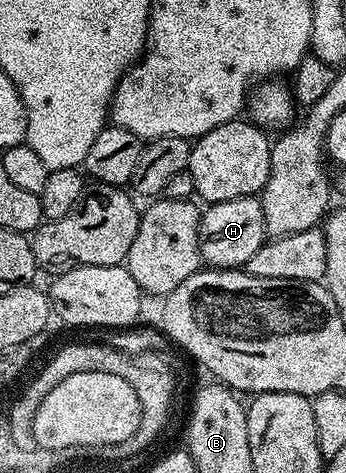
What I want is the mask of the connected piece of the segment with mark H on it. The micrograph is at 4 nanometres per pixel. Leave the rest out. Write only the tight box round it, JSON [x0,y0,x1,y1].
[200,196,268,269]

